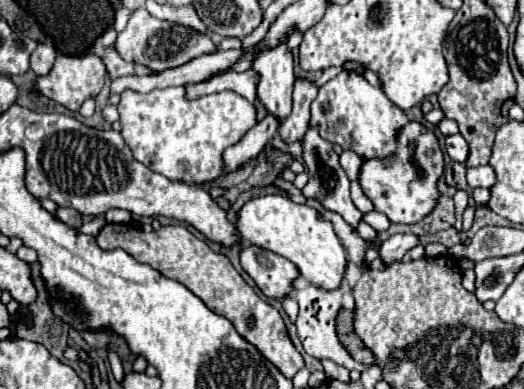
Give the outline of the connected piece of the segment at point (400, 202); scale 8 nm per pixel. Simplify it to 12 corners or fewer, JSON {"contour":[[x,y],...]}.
{"contour":[[419,121],[393,155],[363,161],[375,211],[413,225],[439,201],[443,151]]}

